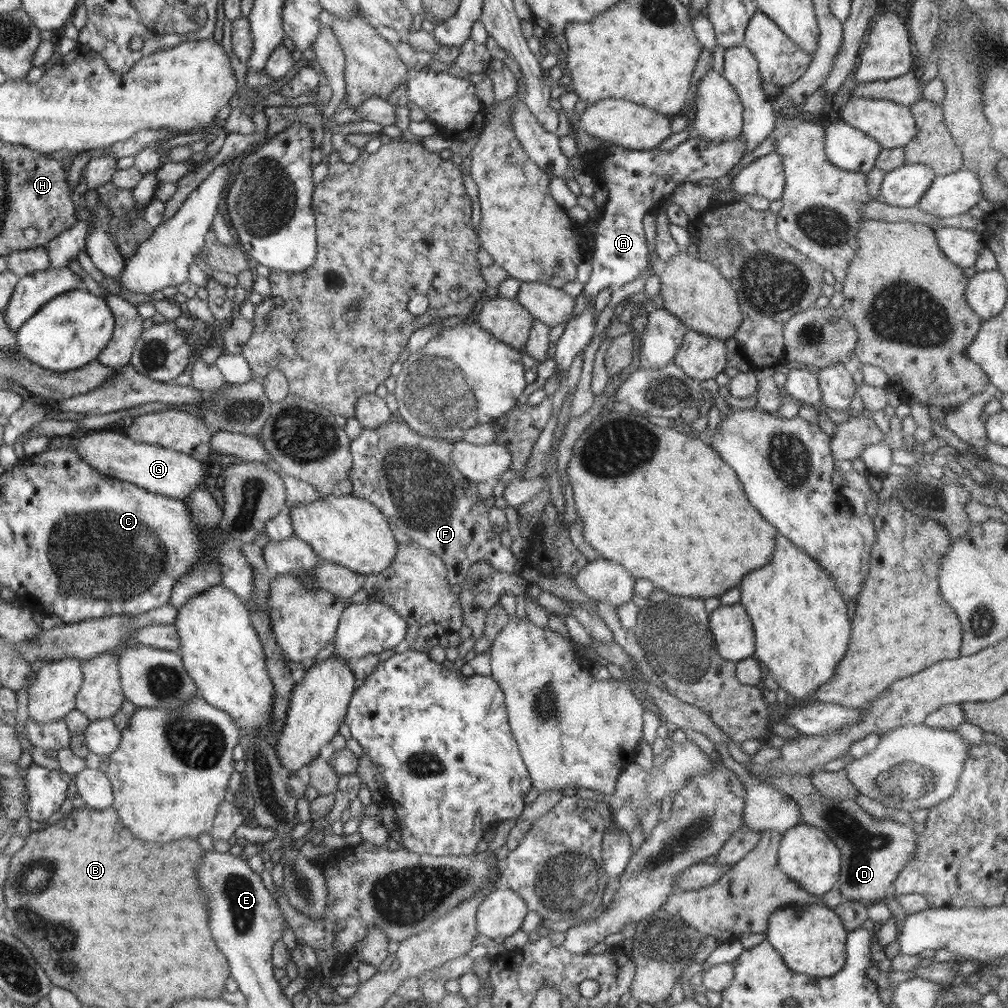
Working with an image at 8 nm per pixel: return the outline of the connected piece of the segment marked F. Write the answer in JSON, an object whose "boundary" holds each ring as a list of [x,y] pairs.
{"boundary":[[[393,419],[378,428],[363,428],[356,440],[350,443],[353,467],[350,471],[352,490],[350,495],[368,500],[383,513],[401,538],[418,543],[419,546],[438,556],[447,569],[447,579],[451,585],[460,584],[472,567],[479,561],[487,561],[498,572],[517,575],[514,570],[517,559],[502,546],[500,536],[496,536],[493,523],[489,520],[489,509],[481,499],[477,484],[468,480],[451,463],[453,440],[438,440],[414,432],[406,423]]]}

